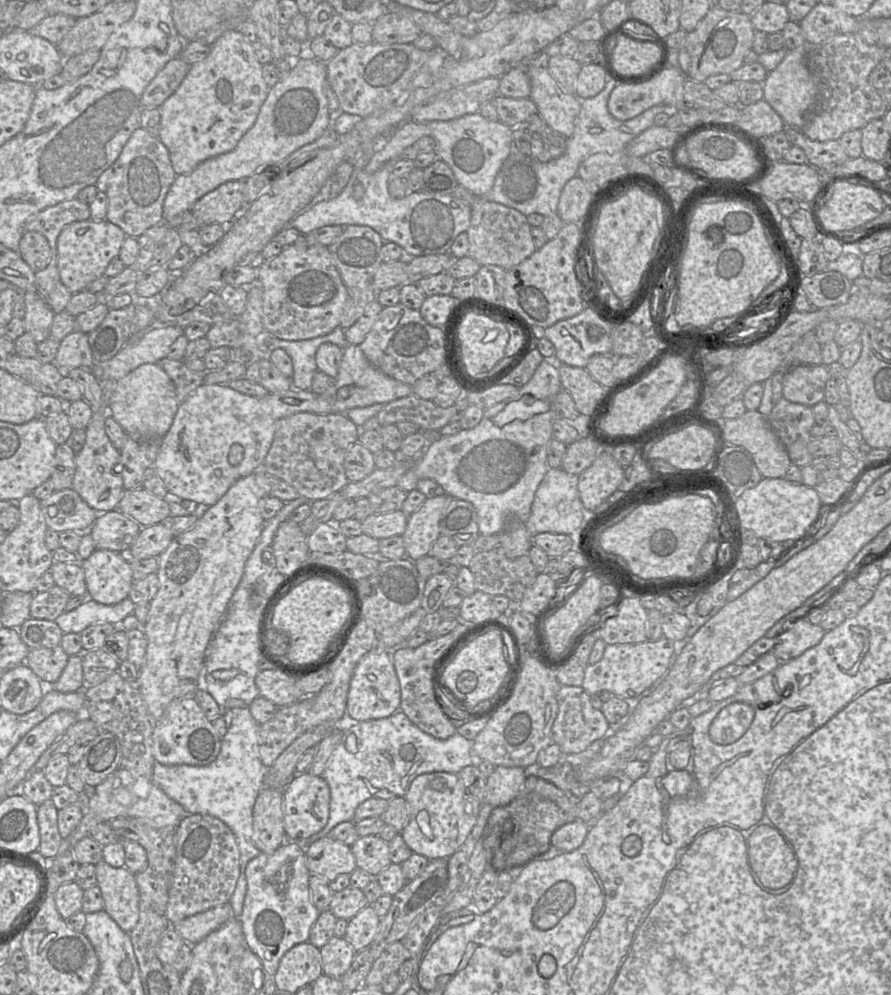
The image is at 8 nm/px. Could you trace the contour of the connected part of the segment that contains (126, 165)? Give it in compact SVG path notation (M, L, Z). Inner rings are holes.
M142 127L136 129L118 159L101 174L95 184L108 197L106 219L131 237L139 237L147 229L164 222L164 200L176 176L169 151L159 137Z

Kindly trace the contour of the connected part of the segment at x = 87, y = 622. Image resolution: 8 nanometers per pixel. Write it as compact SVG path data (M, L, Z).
M89 598L76 609L63 612L55 622L64 634L81 633L94 624L120 625L128 615L133 614L134 608L135 604L129 598L114 605L104 605Z

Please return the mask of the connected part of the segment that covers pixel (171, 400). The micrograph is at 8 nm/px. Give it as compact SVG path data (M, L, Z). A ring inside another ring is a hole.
M147 363L116 382L110 398L109 415L135 440L162 439L170 429L180 404L175 385L169 375L158 363Z

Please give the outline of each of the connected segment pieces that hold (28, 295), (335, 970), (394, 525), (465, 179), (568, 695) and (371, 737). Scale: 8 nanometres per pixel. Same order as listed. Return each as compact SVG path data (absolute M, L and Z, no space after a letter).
M37 291L22 292L26 307L24 316L25 331L39 344L50 336L54 312Z
M332 937L320 952L323 973L333 978L341 978L346 973L356 954L344 937Z
M402 510L371 514L361 522L362 533L376 539L402 535L406 529L408 516Z
M479 113L467 114L447 121L435 120L429 122L415 122L413 120L407 120L391 133L387 144L380 151L374 153L365 168L361 171L357 171L357 182L366 182L368 176L371 176L383 165L391 164L397 160L404 149L412 146L424 136L431 136L435 139L437 144L437 147L435 147L435 153L437 154L438 159L446 162L453 171L458 183L476 196L483 196L492 189L495 178L502 165L510 155L513 144L511 127L500 121L489 121Z
M560 685L557 702L559 710L552 726L552 740L560 747L563 755L580 753L593 741L605 738L609 733L611 724L601 710L592 706L590 694L582 686Z
M400 709L393 715L362 722L349 722L342 726L342 738L330 756L322 777L330 788L330 812L327 824L323 829L326 836L341 822L353 821L356 808L370 798L392 800L405 797L412 781L419 775L431 772L449 772L458 774L464 767L477 766L473 756L473 741L467 740L458 733L447 739L435 738L418 728Z

